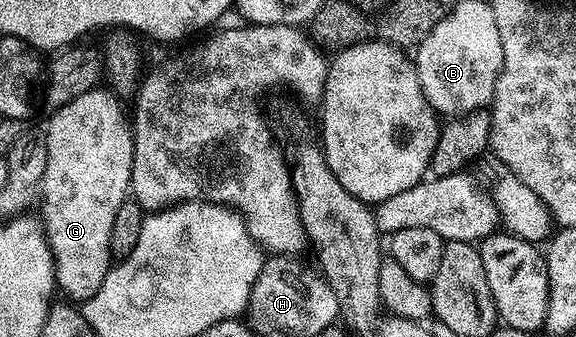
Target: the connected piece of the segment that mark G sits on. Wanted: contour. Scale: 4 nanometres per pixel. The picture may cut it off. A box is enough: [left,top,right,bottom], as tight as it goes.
[40,88,134,300]

